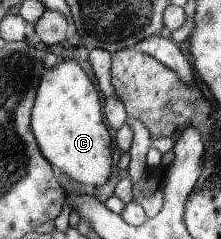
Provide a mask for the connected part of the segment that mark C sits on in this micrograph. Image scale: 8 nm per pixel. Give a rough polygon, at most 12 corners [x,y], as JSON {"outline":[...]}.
{"outline":[[79,62],[42,68],[30,128],[56,170],[89,190],[115,149]]}

